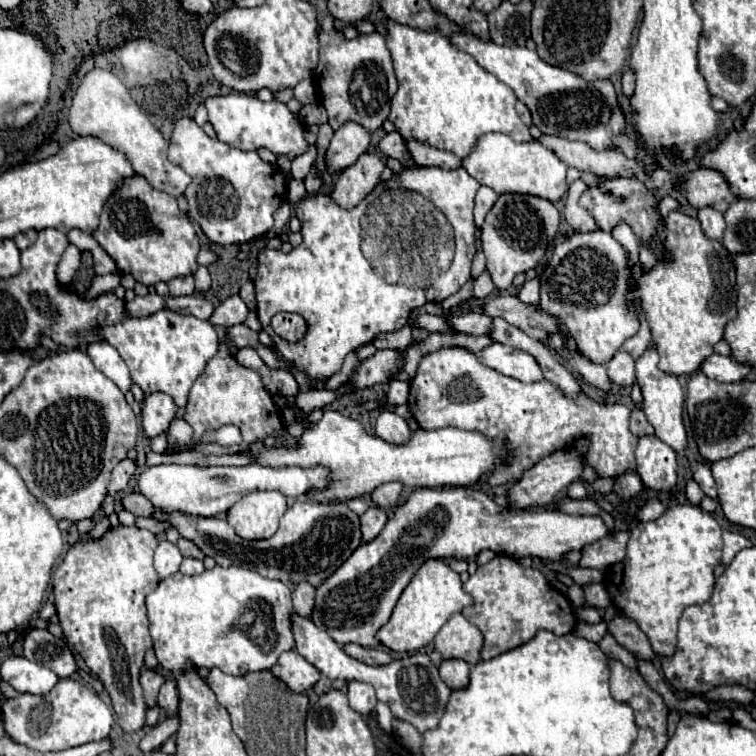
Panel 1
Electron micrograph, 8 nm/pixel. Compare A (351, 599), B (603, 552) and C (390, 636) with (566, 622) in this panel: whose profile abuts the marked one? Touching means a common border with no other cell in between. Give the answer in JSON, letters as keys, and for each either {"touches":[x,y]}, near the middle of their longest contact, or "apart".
{"A":{"touches":[507,555]},"B":"apart","C":{"touches":[468,595]}}

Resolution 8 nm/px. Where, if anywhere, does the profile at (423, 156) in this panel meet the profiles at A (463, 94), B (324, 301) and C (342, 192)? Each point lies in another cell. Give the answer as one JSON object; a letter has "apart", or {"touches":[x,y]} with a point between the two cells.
{"A":{"touches":[434,146]},"B":{"touches":[437,166]},"C":"apart"}

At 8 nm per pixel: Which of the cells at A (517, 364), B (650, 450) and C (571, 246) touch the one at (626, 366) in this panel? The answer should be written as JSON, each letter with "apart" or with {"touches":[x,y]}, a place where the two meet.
{"A":"apart","B":"apart","C":{"touches":[612,356]}}

